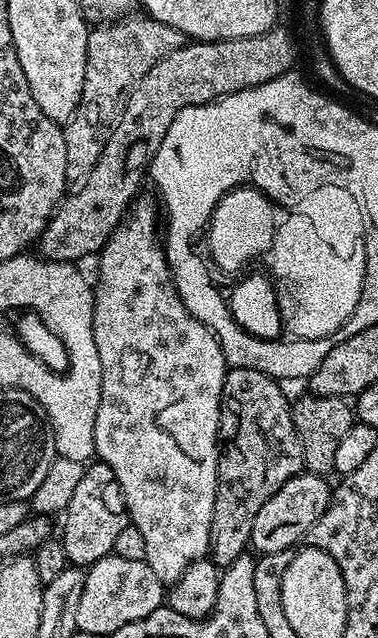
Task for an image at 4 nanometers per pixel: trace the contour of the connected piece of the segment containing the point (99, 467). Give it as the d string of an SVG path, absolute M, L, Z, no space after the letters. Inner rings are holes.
M94 461L86 467L84 477L80 477L80 485L76 485L72 492L72 501L68 501L64 512L65 519L66 524L62 527L60 540L66 558L73 566L89 568L91 563L100 561L113 552L120 529L128 525L128 516L122 486L106 463Z

